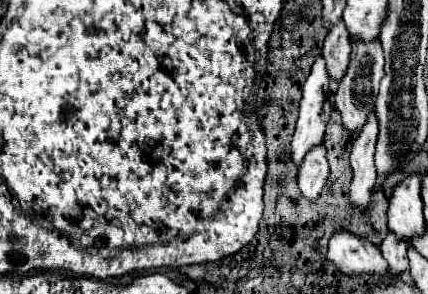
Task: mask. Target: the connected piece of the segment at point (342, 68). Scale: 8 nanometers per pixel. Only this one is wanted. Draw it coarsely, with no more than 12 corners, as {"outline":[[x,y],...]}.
{"outline":[[342,19],[322,47],[326,69],[340,81],[350,61],[350,33]]}

